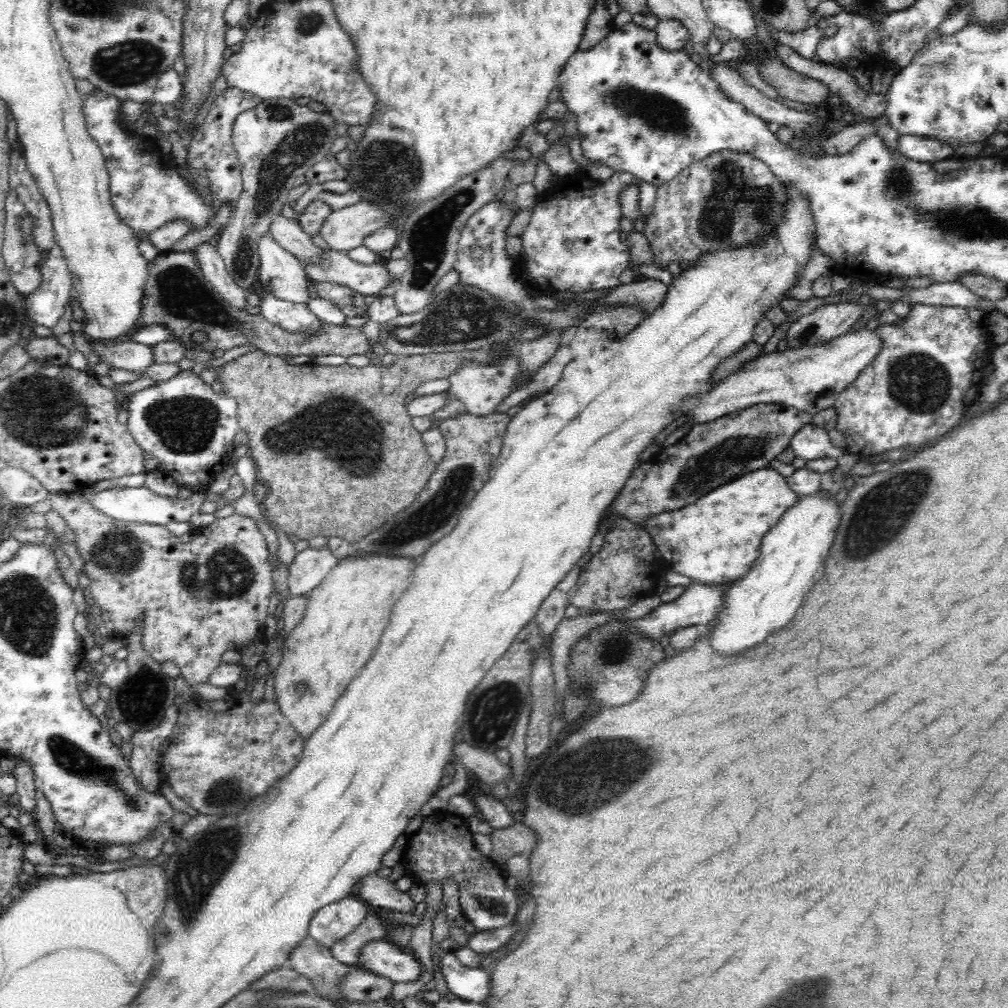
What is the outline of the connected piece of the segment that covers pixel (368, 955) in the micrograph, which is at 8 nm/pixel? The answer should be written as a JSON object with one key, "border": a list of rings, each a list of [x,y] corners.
{"border":[[[380,939],[369,941],[360,949],[354,967],[366,968],[392,982],[412,982],[423,972],[414,955]]]}

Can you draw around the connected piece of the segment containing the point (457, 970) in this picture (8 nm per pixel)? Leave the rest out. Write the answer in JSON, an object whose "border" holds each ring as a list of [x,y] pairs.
{"border":[[[442,952],[437,956],[432,954],[432,960],[437,959],[434,963],[438,972],[447,984],[447,988],[452,994],[455,994],[462,1000],[477,1002],[480,1004],[486,996],[488,996],[488,988],[490,988],[490,973],[488,971],[476,968],[468,968],[454,955],[454,952]]]}

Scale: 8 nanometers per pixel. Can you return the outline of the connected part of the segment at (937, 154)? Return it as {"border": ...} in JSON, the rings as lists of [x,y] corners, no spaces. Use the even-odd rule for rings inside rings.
{"border":[[[900,135],[897,150],[910,160],[939,165],[943,160],[956,157],[952,147],[933,136]]]}

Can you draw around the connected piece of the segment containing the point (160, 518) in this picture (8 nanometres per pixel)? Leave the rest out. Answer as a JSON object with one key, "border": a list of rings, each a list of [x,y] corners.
{"border":[[[120,487],[97,491],[89,498],[94,509],[110,517],[111,519],[122,522],[134,522],[149,525],[166,526],[169,522],[189,522],[192,514],[198,513],[200,506],[206,500],[206,491],[195,492],[186,500],[177,497],[164,497],[156,495],[146,487]]]}

